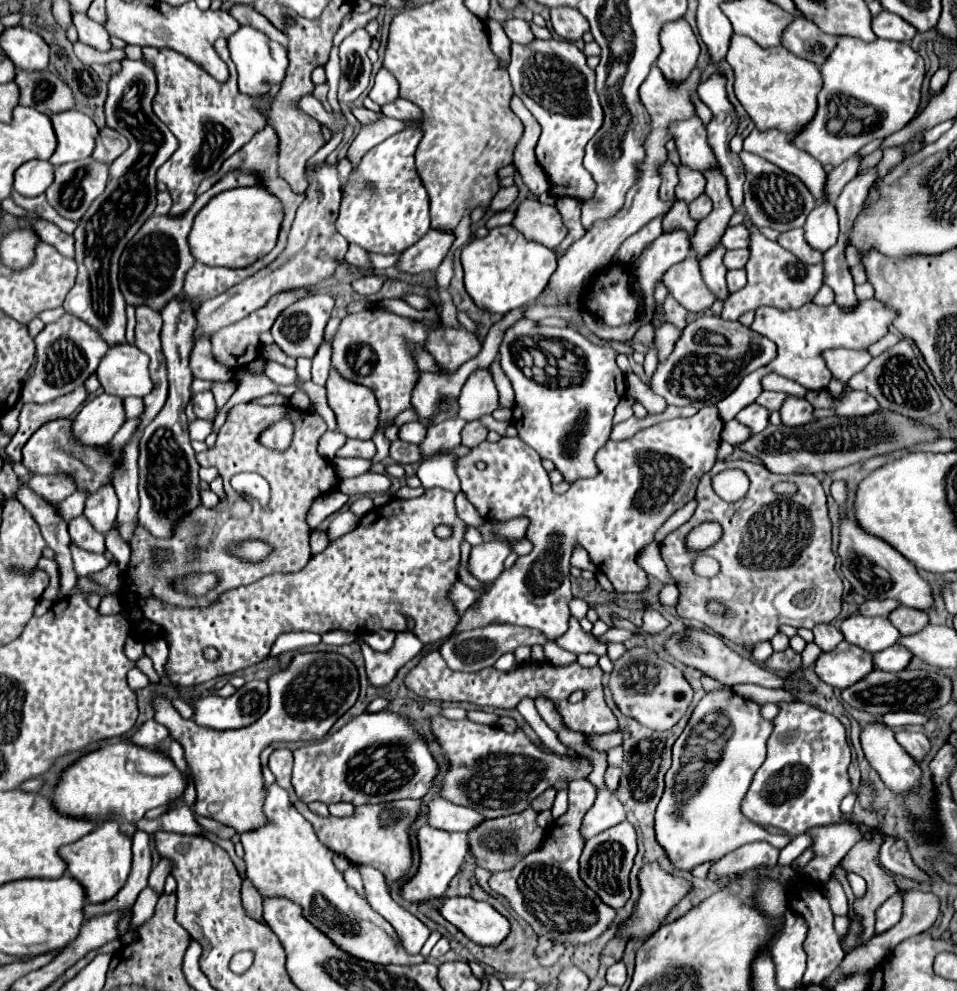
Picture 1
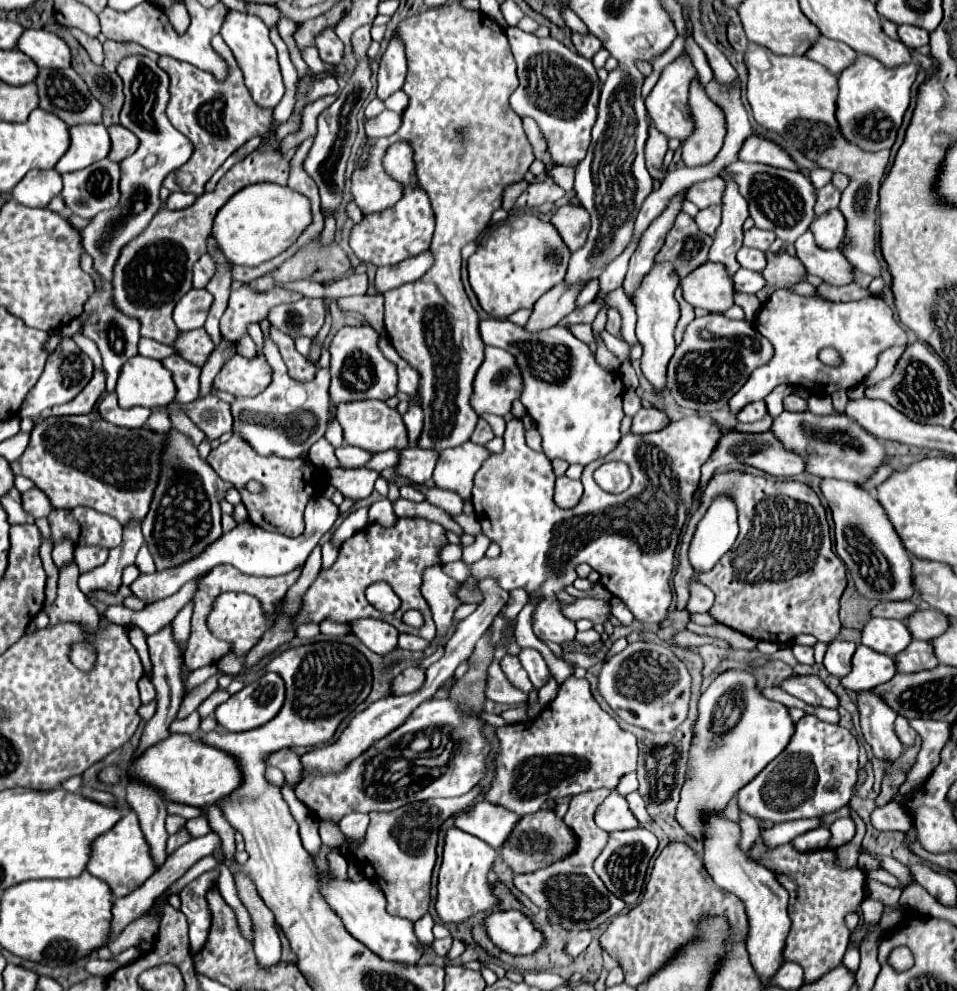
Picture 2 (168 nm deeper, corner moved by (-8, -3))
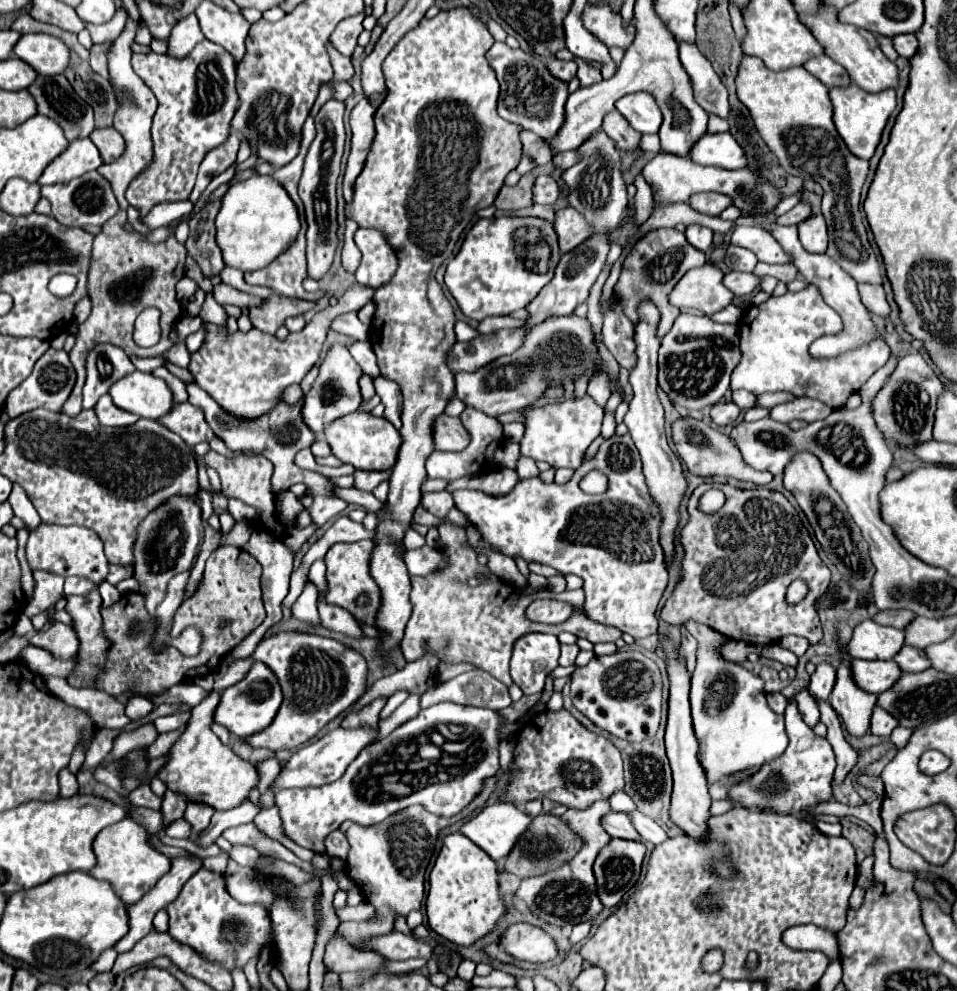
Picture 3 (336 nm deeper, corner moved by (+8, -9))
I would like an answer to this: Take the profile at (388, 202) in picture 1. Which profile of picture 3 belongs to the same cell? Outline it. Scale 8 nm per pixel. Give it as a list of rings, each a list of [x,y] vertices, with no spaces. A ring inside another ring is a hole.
[[[358,228],[354,234],[354,242],[362,252],[362,264],[356,272],[356,282],[372,286],[372,290],[378,290],[380,286],[388,284],[398,268],[398,260],[394,250],[384,240],[382,232]]]

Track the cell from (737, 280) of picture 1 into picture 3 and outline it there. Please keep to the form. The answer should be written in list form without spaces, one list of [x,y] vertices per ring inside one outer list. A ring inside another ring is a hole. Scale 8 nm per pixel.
[[[728,272],[724,276],[724,286],[728,286],[728,290],[732,290],[736,296],[746,296],[760,286],[760,276],[750,272]]]

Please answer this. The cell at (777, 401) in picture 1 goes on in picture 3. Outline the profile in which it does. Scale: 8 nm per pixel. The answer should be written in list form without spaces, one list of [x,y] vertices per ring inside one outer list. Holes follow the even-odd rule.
[[[794,398],[786,404],[778,404],[770,410],[770,418],[778,422],[792,422],[792,420],[806,420],[806,422],[816,422],[826,418],[832,412],[830,406],[826,406],[820,400],[814,398]]]

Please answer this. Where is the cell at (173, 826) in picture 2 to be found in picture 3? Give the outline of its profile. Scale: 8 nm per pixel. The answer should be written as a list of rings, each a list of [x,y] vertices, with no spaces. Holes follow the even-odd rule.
[[[142,784],[136,790],[132,790],[128,794],[128,800],[132,800],[132,804],[136,804],[136,806],[146,806],[146,808],[152,808],[152,810],[161,810],[162,798],[156,796],[150,790],[148,784]]]

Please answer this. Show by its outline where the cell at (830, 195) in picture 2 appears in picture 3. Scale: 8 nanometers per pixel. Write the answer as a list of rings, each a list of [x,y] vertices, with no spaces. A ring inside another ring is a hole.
[[[800,202],[792,210],[788,210],[784,216],[778,216],[776,222],[782,224],[782,226],[790,226],[790,224],[800,224],[808,216],[810,216],[810,204],[808,202]]]

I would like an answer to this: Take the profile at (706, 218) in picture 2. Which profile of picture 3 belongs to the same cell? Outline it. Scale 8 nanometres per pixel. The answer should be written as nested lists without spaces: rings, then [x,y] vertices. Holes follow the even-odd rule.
[[[692,224],[692,226],[688,226],[688,230],[686,230],[686,238],[688,238],[688,242],[690,242],[694,248],[698,248],[698,250],[702,250],[702,252],[708,252],[708,250],[712,248],[714,232],[712,232],[710,228]]]

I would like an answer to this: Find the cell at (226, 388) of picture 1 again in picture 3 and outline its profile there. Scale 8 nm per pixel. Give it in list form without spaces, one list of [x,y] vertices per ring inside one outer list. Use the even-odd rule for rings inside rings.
[[[358,282],[352,284],[334,306],[316,312],[300,332],[288,334],[286,340],[278,340],[276,336],[270,336],[258,328],[252,328],[250,332],[228,332],[226,326],[208,322],[204,326],[206,340],[202,348],[190,356],[188,370],[196,384],[206,390],[228,414],[244,420],[256,420],[270,414],[282,400],[282,392],[292,384],[300,384],[310,368],[318,362],[332,320],[346,312],[358,312],[372,300],[372,296],[372,288]]]

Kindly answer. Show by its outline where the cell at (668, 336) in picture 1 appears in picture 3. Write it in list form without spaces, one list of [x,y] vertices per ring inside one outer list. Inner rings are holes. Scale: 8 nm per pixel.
[[[658,228],[658,230],[650,232],[648,236],[644,236],[642,240],[638,240],[630,248],[630,252],[626,254],[626,258],[622,262],[622,272],[618,276],[618,282],[614,284],[612,298],[608,302],[600,300],[600,308],[604,310],[614,298],[618,298],[618,302],[622,306],[622,312],[632,322],[638,322],[640,320],[640,314],[638,314],[640,302],[650,300],[660,310],[660,322],[658,322],[658,328],[656,328],[656,336],[662,338],[670,330],[670,326],[676,320],[676,316],[680,314],[680,310],[668,302],[670,290],[678,284],[678,280],[690,268],[704,266],[704,264],[706,264],[704,252],[698,252],[692,244],[688,244],[686,236],[680,230],[676,230],[676,228]]]

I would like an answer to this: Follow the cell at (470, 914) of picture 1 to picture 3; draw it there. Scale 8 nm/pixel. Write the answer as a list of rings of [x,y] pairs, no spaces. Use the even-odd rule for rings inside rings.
[[[532,924],[510,926],[502,936],[502,944],[514,958],[534,964],[544,964],[558,956],[558,946],[554,938]]]

